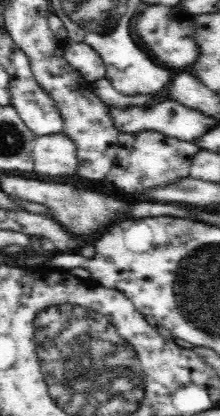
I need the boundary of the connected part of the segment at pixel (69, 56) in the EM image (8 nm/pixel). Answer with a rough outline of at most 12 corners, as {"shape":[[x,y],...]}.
{"shape":[[62,42],[64,58],[85,82],[103,77],[99,54],[85,44]]}

